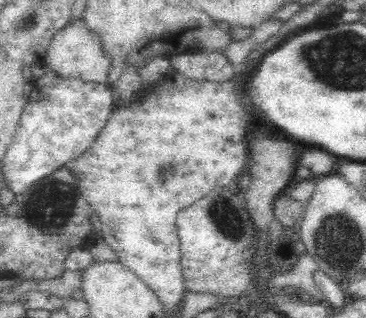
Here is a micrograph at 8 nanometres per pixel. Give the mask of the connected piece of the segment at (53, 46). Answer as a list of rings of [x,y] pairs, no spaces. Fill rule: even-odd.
[[[81,18],[68,24],[52,38],[48,53],[44,58],[44,66],[64,78],[79,78],[82,81],[101,84],[106,83],[112,59],[108,53],[102,51],[100,37],[94,31],[90,31],[84,19]]]

